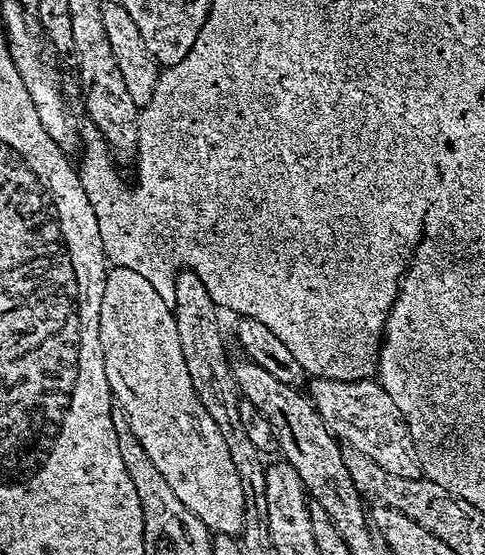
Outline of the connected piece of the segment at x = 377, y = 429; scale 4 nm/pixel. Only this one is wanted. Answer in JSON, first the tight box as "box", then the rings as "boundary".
{"box":[307,377,407,467],"boundary":[[[310,377],[307,382],[309,390],[309,402],[315,411],[318,406],[321,408],[315,412],[319,422],[326,426],[327,432],[335,438],[341,434],[337,442],[343,438],[349,438],[350,451],[362,454],[367,460],[374,462],[378,467],[384,467],[385,462],[385,442],[389,445],[389,450],[393,454],[401,454],[407,447],[407,427],[400,414],[396,413],[389,405],[388,399],[377,400],[381,392],[380,383],[376,377],[364,378],[348,382],[347,380],[327,380],[326,378]]]}

